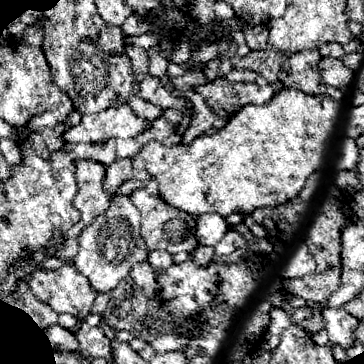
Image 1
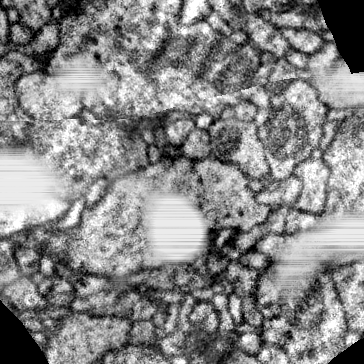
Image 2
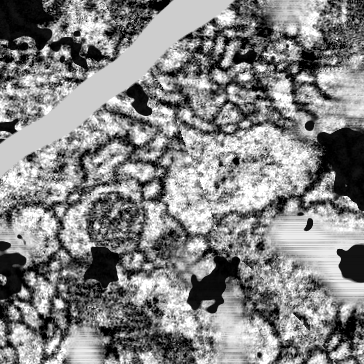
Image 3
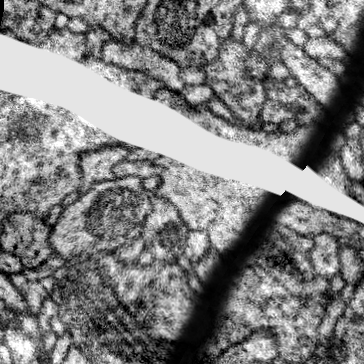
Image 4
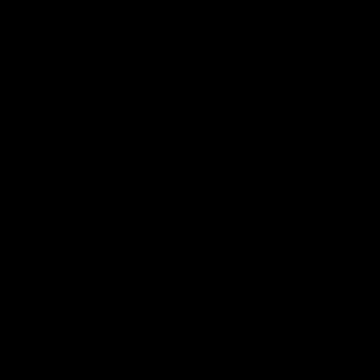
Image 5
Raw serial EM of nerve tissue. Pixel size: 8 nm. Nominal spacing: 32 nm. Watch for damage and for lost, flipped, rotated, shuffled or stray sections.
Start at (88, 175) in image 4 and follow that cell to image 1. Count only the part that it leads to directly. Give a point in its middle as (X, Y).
(91, 200)

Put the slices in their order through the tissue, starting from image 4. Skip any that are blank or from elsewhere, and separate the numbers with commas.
4, 3, 2, 1

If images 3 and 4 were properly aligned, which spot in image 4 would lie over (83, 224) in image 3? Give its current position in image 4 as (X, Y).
(79, 223)

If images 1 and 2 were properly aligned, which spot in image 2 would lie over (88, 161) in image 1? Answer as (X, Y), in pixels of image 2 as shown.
(311, 213)

